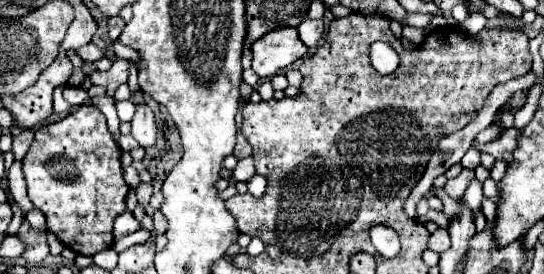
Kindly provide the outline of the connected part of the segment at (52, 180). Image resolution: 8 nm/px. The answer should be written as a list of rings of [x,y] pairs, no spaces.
[[[81,105],[75,113],[61,121],[37,129],[35,139],[23,159],[23,173],[27,179],[27,193],[31,203],[47,217],[47,231],[63,241],[65,247],[79,255],[91,257],[113,245],[113,221],[125,211],[129,185],[123,179],[121,149],[111,139],[105,115],[93,105]]]

